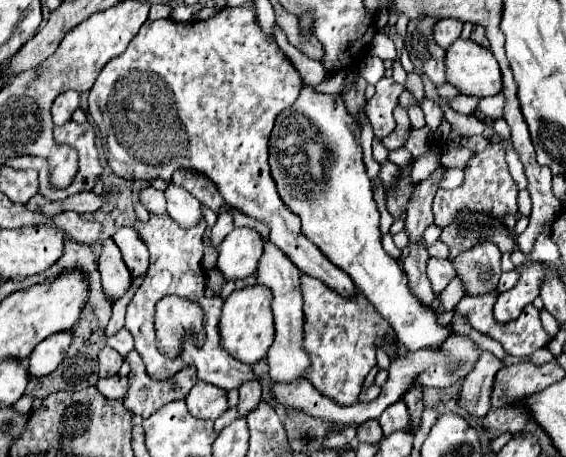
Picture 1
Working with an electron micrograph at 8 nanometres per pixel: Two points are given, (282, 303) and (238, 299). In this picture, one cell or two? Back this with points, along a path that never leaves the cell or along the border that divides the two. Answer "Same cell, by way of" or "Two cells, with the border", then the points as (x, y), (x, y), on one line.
Two cells, with the border (256, 285), (269, 289), (272, 297), (271, 308), (274, 316), (276, 336), (273, 345), (269, 348), (267, 357)

